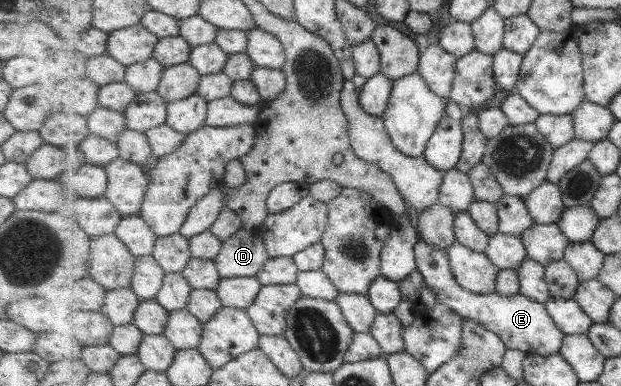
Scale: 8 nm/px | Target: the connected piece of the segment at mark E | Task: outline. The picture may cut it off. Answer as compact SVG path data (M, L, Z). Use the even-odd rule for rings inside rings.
M419 237L419 243L415 245L415 256L417 269L423 273L427 284L431 286L436 294L438 303L450 306L456 310L464 319L476 321L486 329L499 335L506 343L507 349L518 349L531 355L555 355L560 354L564 346L564 333L552 321L548 314L547 306L539 301L522 294L506 296L497 291L488 295L468 291L461 286L452 273L451 262L447 250L437 248L429 244L425 239Z

